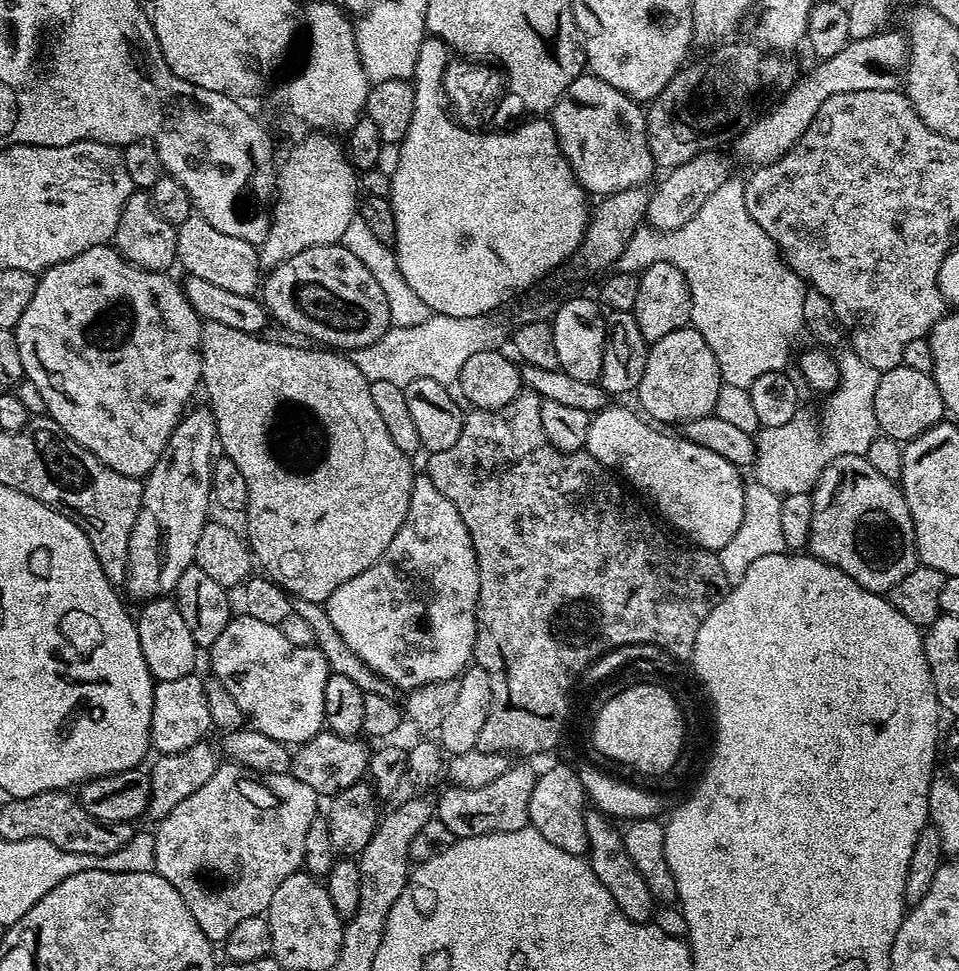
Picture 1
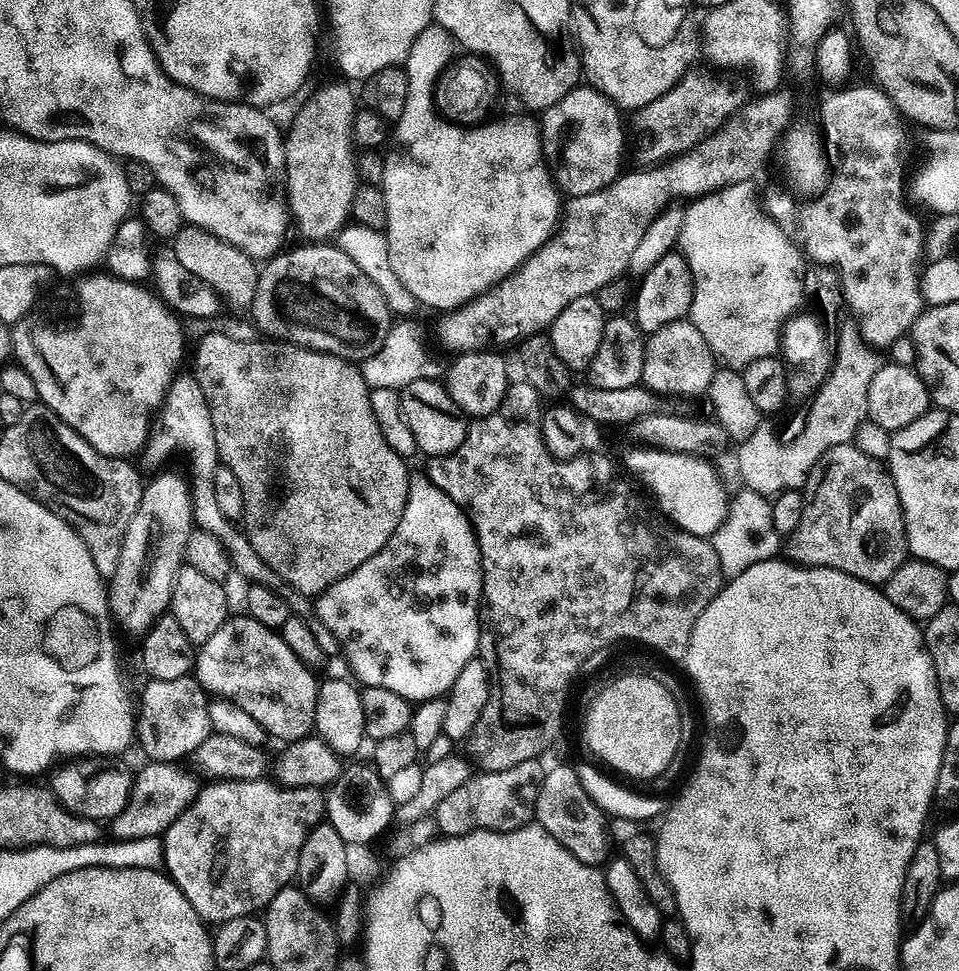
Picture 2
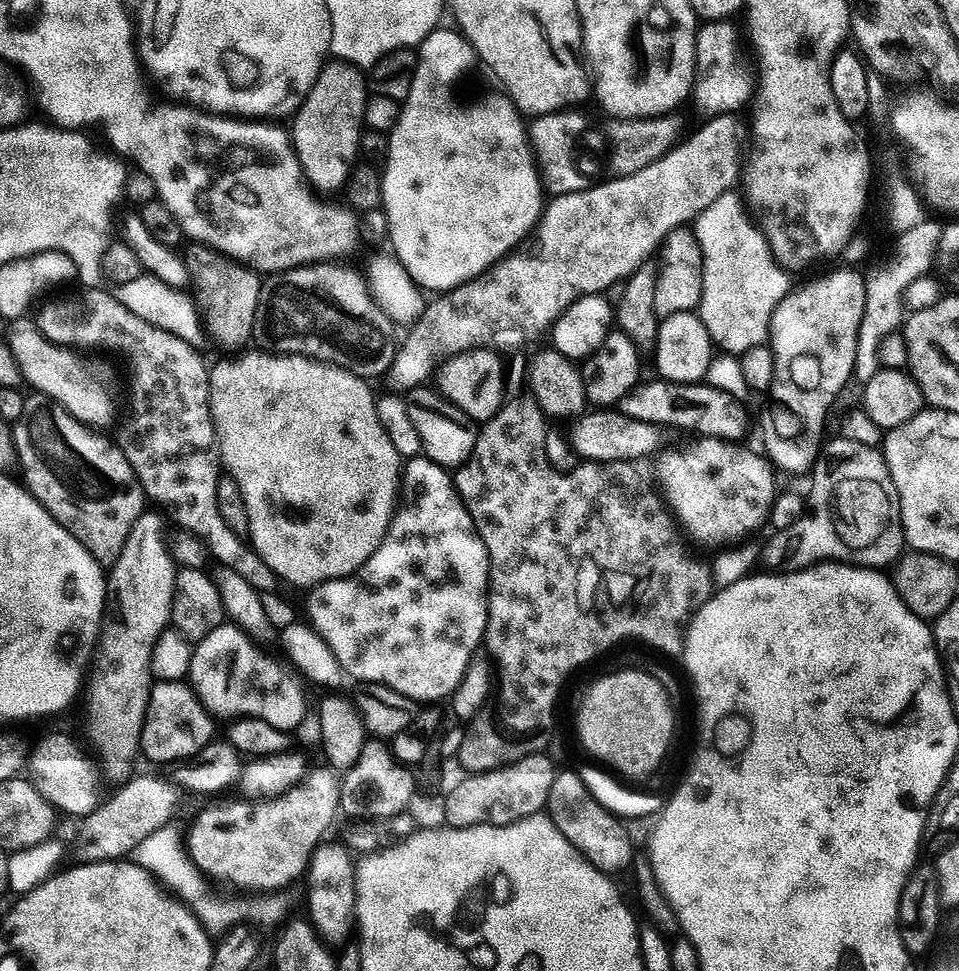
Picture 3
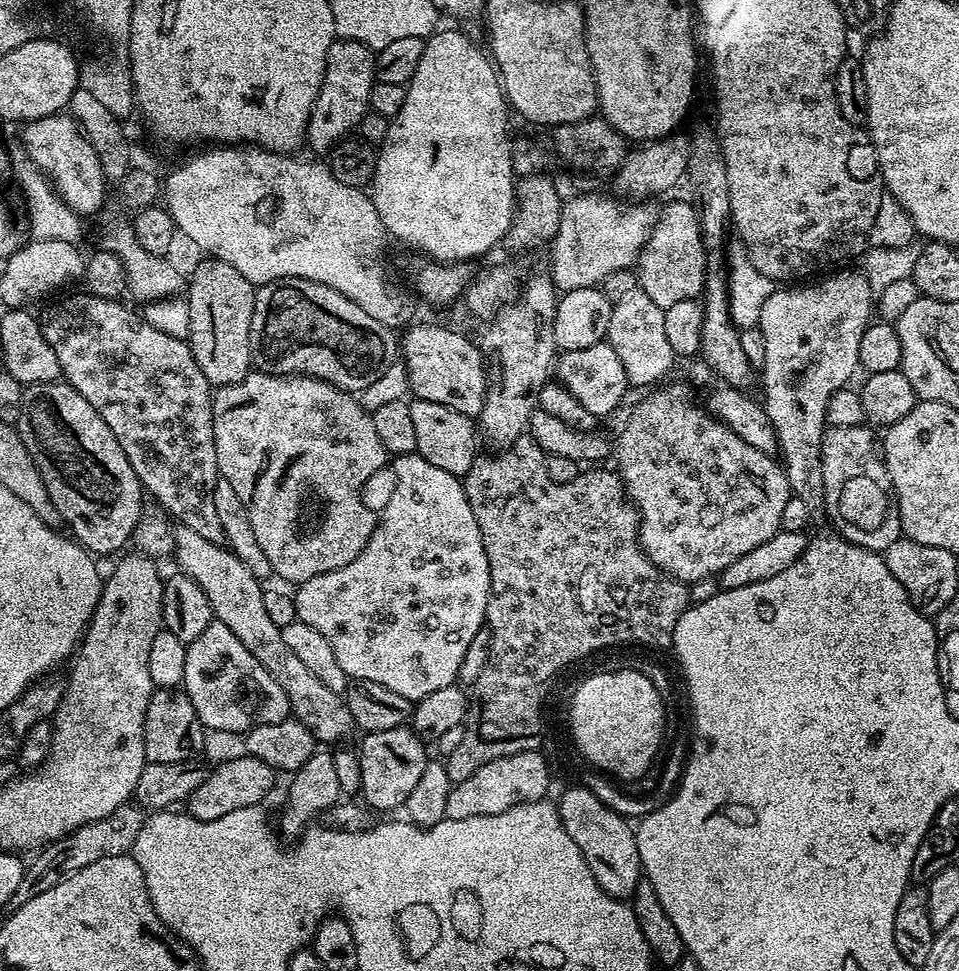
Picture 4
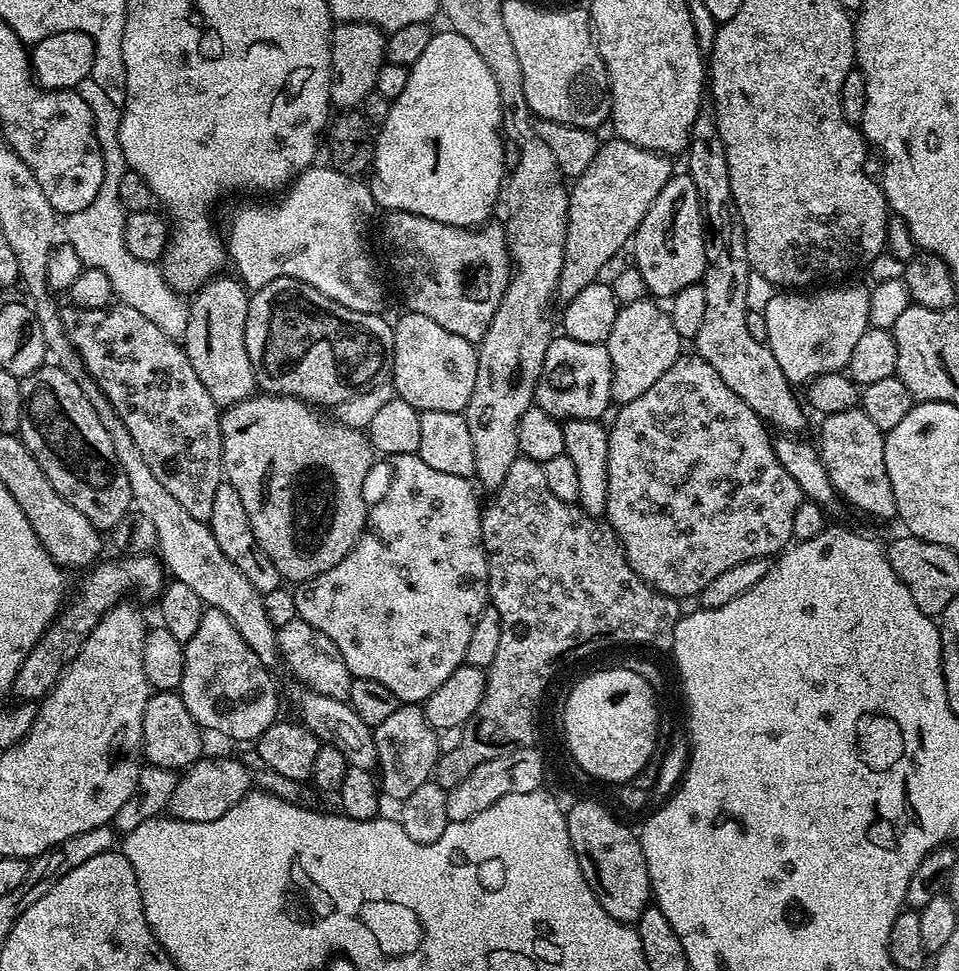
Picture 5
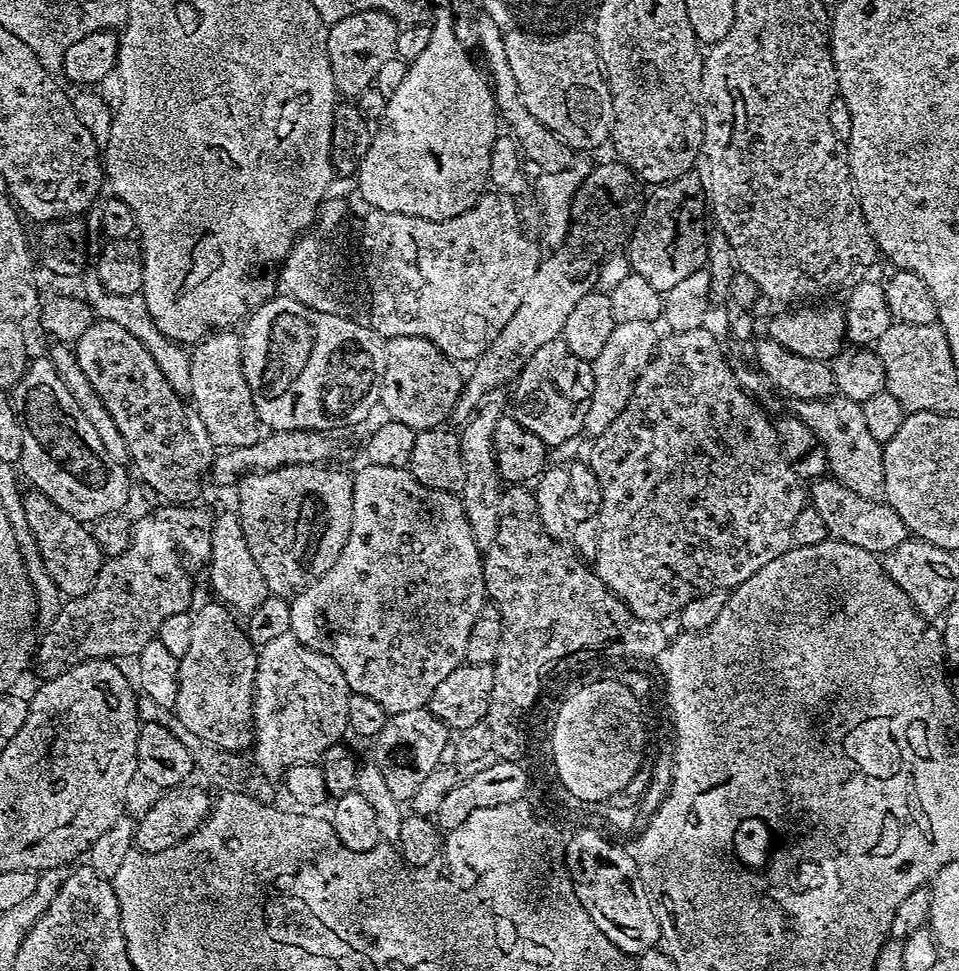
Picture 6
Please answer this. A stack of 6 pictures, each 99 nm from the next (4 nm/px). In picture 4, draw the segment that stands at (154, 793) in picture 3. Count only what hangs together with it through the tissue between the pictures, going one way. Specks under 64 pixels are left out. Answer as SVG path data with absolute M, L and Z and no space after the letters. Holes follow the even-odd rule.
M129 802L118 806L114 814L106 814L106 818L98 818L98 822L90 822L86 826L74 829L73 832L67 832L65 836L53 840L50 844L43 845L33 855L37 856L33 858L32 864L30 860L25 867L24 881L22 886L18 886L11 907L22 906L32 896L42 894L42 890L50 890L50 886L54 886L71 872L90 866L90 862L98 862L98 858L118 858L129 855L138 838L138 830L142 830L145 819L145 809Z

